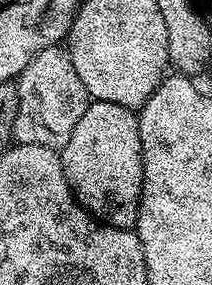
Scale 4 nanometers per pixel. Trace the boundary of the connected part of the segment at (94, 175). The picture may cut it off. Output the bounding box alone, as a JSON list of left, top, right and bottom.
[59,101,143,230]

